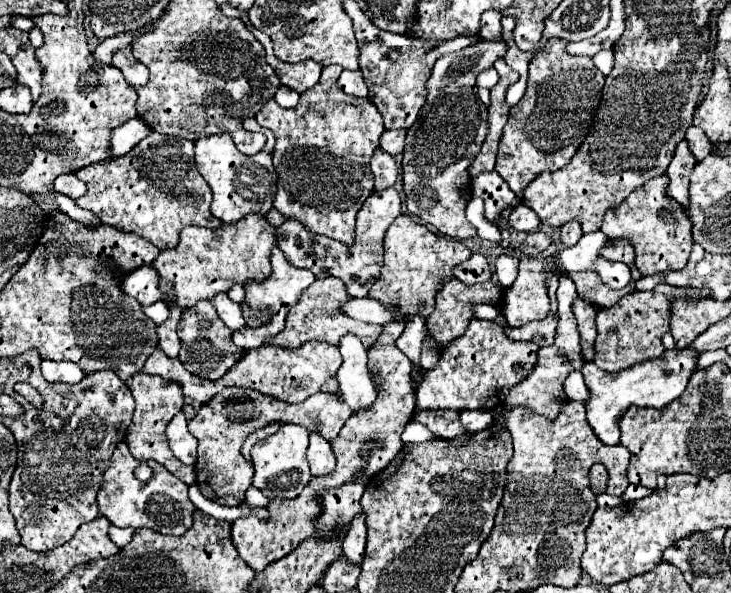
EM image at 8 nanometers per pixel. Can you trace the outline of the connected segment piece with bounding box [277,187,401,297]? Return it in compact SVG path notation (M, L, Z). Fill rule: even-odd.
M389 187L385 191L369 195L369 199L363 203L361 211L357 213L355 241L351 247L323 235L313 235L311 231L305 231L301 223L295 221L285 221L277 229L277 237L279 237L277 245L281 245L281 251L289 255L289 263L293 263L295 267L311 269L317 279L329 275L339 277L343 279L351 297L367 297L383 265L383 235L399 215L401 215L401 197L393 187Z

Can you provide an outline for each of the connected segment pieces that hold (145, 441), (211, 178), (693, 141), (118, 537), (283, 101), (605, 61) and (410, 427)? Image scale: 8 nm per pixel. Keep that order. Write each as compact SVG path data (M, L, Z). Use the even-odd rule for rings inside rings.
M143 371L135 373L129 381L127 381L127 387L131 389L133 397L135 397L135 413L133 413L133 421L127 429L127 445L129 445L129 451L135 459L139 461L147 461L147 459L155 459L159 461L161 465L165 465L177 479L181 479L183 483L191 485L195 483L195 469L181 463L171 451L169 451L169 445L167 445L167 439L163 435L165 431L165 423L169 423L169 419L173 419L173 415L183 407L183 393L181 393L181 387L173 381L167 381L167 379L159 379L159 377L153 377L153 375L147 375Z
M245 119L245 129L267 135L267 143L261 153L243 155L241 151L235 149L235 143L231 141L231 137L221 137L221 135L209 135L195 143L197 171L203 175L203 179L209 183L209 187L213 191L211 213L227 225L237 223L239 219L243 219L249 213L265 215L273 207L271 203L273 203L273 197L277 191L277 173L275 173L275 167L271 161L273 145L275 145L273 131L263 129L255 119Z
M689 127L689 131L685 133L685 139L689 143L689 149L693 151L693 155L697 157L697 161L703 161L707 155L711 155L713 145L709 143L709 139L705 139L705 133L699 127Z
M111 527L111 539L119 543L119 547L125 547L129 543L129 539L133 537L133 529L117 529L117 527Z
M281 85L279 91L275 93L275 101L279 105L283 105L283 107L293 107L299 101L299 93L293 91L293 89L289 89L289 87L285 87L285 85Z
M609 49L609 51L597 53L597 55L593 57L593 63L599 67L599 71L601 71L603 75L607 75L607 73L613 69L613 51Z
M413 419L405 425L405 431L401 435L403 443L421 443L425 439L435 439L435 435L421 423L415 423Z

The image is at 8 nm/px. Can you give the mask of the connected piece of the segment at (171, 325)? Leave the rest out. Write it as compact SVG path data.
M169 307L171 309L171 317L157 325L157 335L159 335L159 347L165 351L165 355L169 357L177 357L181 343L177 337L177 325L179 325L179 317L181 317L181 309L179 307Z

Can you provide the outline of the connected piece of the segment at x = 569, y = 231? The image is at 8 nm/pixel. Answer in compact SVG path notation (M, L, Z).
M569 221L569 223L565 223L565 225L559 229L559 233L561 233L561 243L563 243L565 247L569 247L569 245L577 243L577 239L583 235L581 223L579 223L579 221Z

